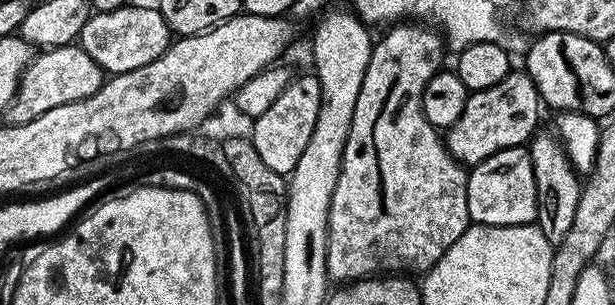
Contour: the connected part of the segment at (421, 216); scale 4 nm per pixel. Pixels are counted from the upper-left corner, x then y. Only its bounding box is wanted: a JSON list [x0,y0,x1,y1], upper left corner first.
[327,23,471,283]

